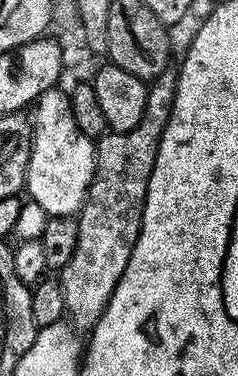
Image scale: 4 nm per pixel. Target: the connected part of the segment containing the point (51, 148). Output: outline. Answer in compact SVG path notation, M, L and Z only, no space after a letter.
M58 87L48 89L34 101L35 120L33 116L33 131L31 133L31 152L27 158L26 195L37 202L43 210L52 216L75 216L82 208L89 186L95 173L95 140L86 137L78 129L77 122L71 113L71 101L66 91L59 92Z

